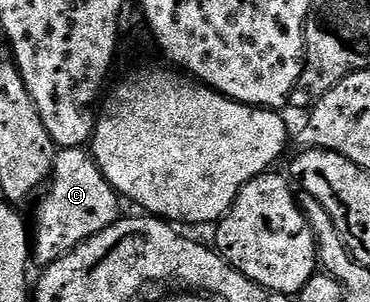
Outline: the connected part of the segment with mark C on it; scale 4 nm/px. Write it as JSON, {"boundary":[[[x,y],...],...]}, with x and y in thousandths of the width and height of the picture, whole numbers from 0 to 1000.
{"boundary":[[[165,487],[154,497],[135,603],[116,646],[119,662],[97,699],[97,765],[92,752],[92,858],[108,877],[178,851],[178,838],[276,772],[276,758],[303,748],[330,712],[327,649],[295,613],[270,550],[227,487]]]}

